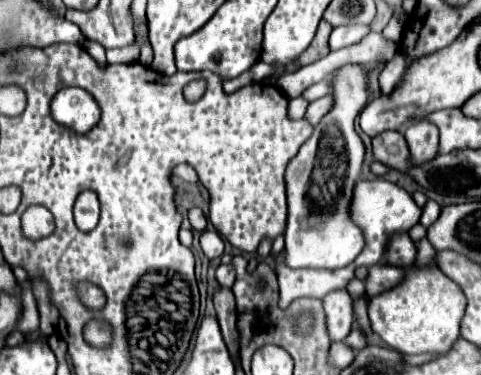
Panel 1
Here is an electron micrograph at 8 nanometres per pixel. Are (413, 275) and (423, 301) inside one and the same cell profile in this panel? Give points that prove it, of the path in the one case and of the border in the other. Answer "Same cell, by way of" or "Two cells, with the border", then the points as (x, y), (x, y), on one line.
Same cell, by way of (421, 287)

